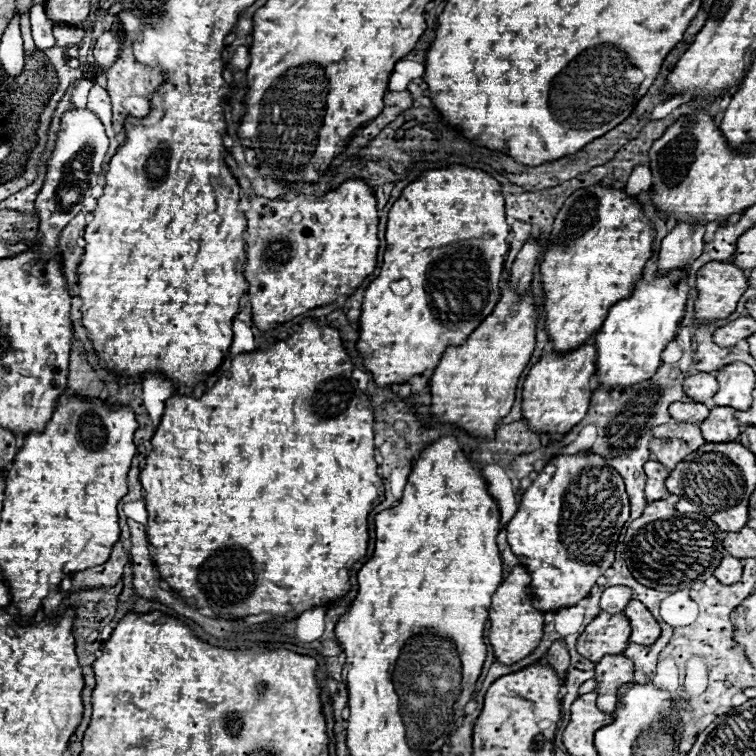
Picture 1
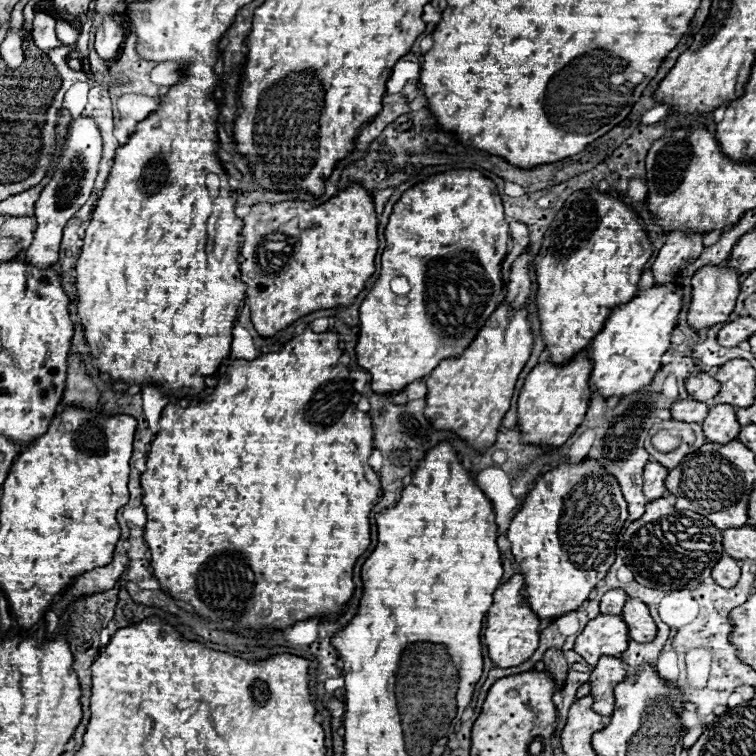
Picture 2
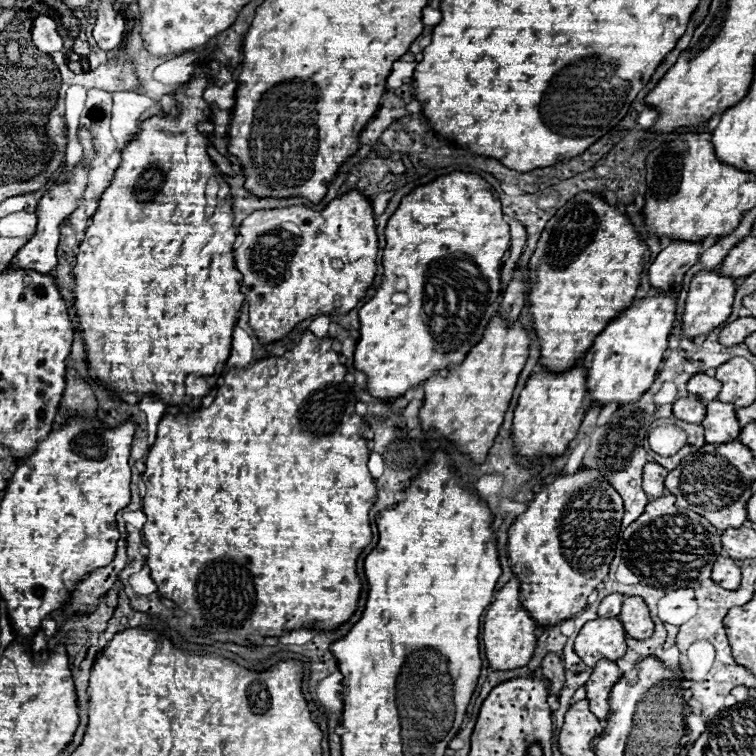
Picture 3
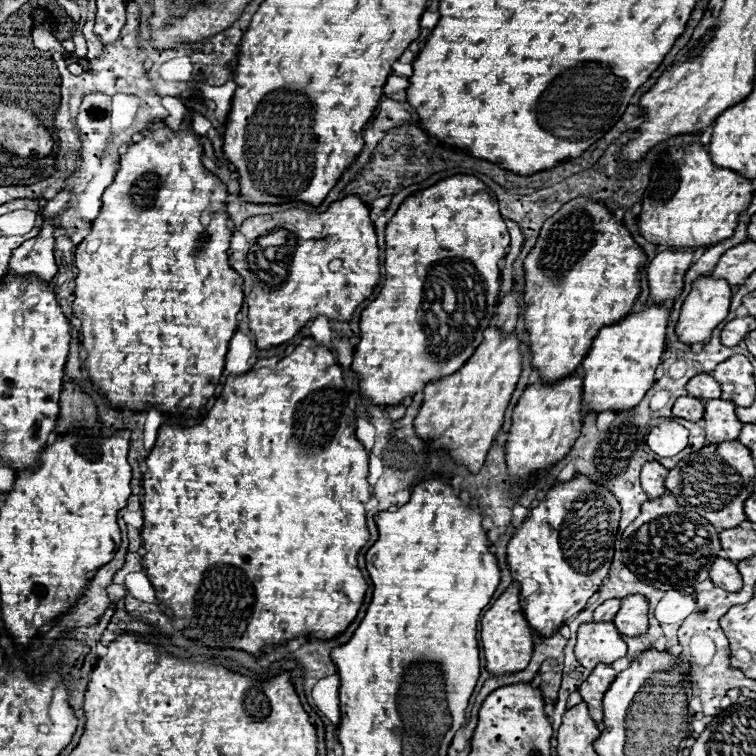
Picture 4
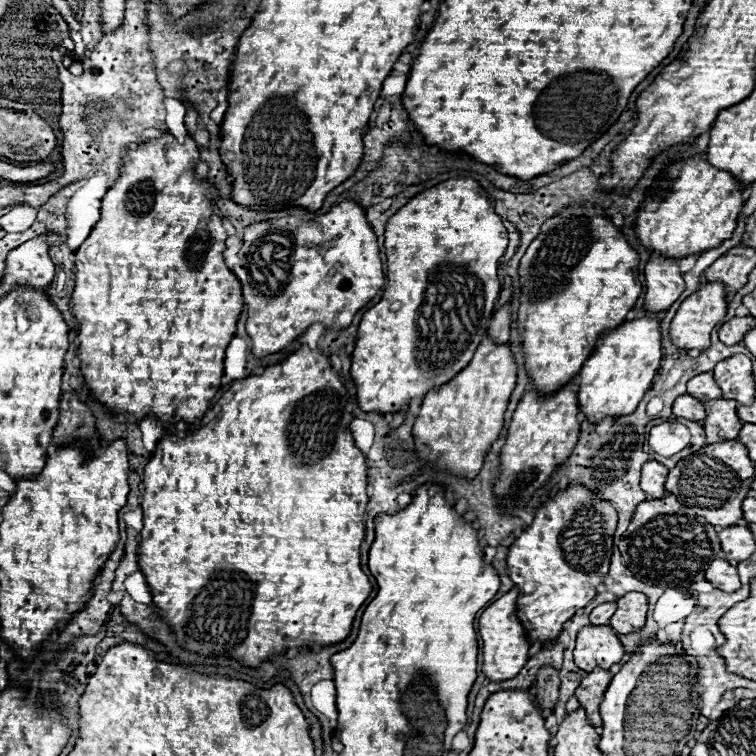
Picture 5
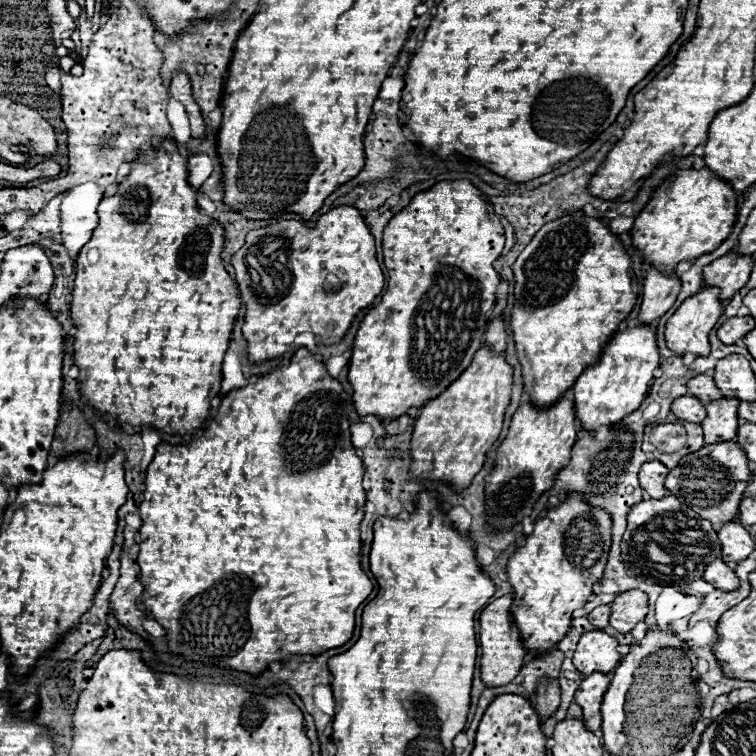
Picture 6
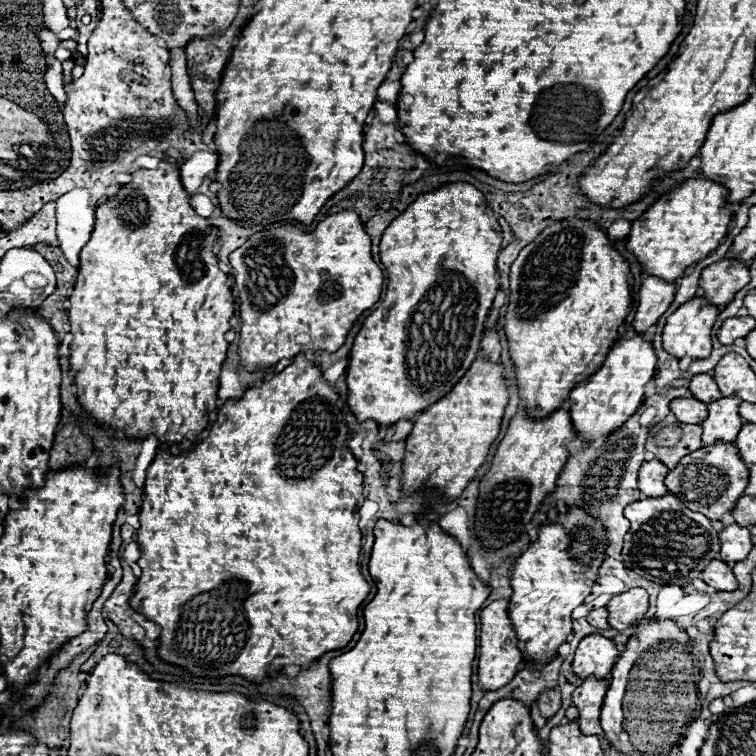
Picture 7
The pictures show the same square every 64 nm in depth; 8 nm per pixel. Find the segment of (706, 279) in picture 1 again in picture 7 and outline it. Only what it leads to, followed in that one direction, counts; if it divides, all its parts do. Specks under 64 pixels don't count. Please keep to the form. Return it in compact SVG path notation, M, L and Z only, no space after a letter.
M692 298L668 316L662 346L674 358L690 356L694 360L708 358L712 352L712 326L718 308L710 306L706 298Z

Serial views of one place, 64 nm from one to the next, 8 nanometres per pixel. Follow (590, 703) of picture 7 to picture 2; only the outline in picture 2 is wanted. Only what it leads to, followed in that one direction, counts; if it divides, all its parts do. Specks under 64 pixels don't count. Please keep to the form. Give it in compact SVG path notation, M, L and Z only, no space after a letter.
M600 658L590 676L590 694L594 698L594 712L602 716L610 716L614 710L614 686L626 678L624 662L620 658Z

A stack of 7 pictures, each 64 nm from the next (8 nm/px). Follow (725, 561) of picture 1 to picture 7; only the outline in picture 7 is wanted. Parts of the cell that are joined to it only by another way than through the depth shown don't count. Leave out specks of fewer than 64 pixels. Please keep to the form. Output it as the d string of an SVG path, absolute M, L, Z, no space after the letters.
M712 560L702 570L702 580L708 586L712 586L716 590L724 590L724 592L732 592L738 586L738 582L736 582L736 578L732 574L732 568L726 562L722 562L722 560Z

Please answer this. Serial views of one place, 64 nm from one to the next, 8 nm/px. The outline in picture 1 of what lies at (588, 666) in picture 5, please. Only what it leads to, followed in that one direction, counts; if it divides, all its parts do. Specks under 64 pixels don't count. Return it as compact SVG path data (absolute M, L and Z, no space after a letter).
M600 612L580 634L576 650L590 662L598 662L606 654L622 654L628 646L628 618L624 614Z

